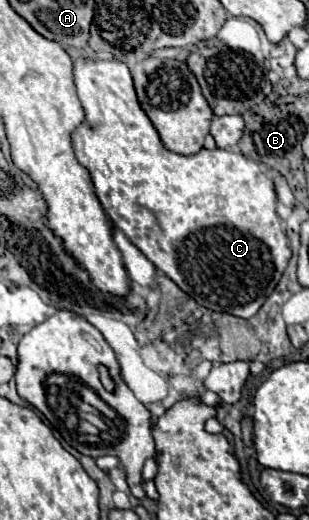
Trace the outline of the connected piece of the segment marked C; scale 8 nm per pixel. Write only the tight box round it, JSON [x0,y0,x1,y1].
[73,60,291,318]

